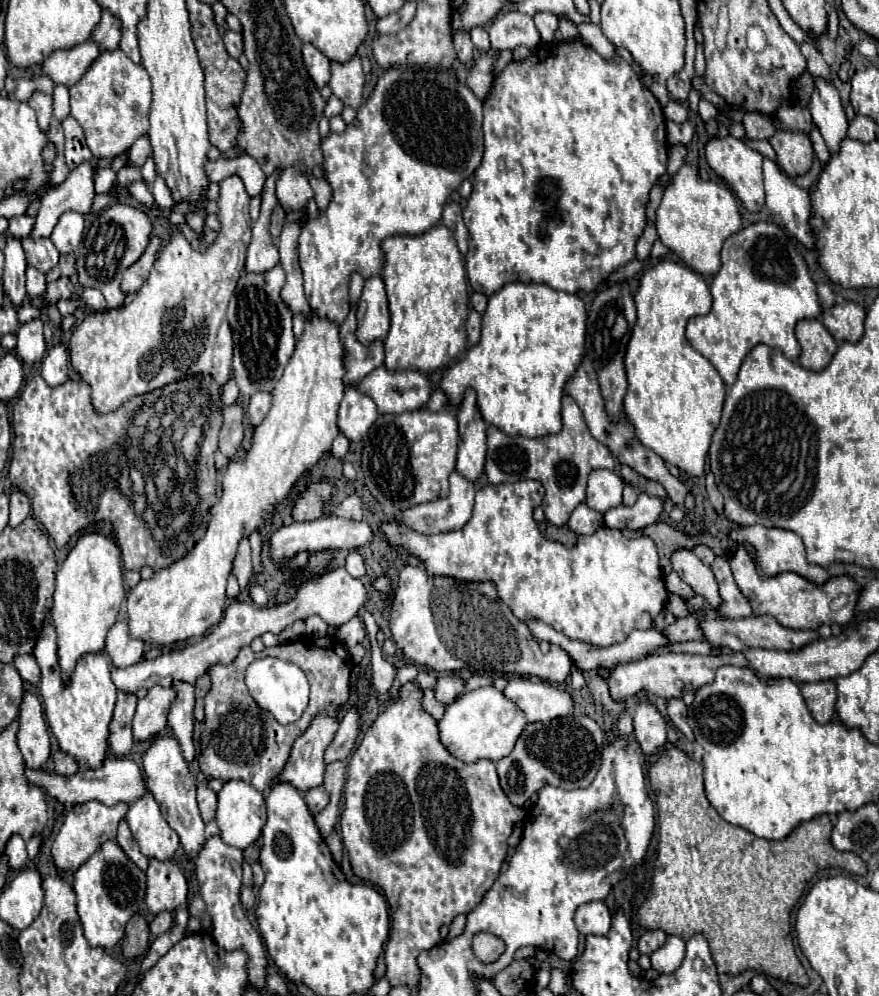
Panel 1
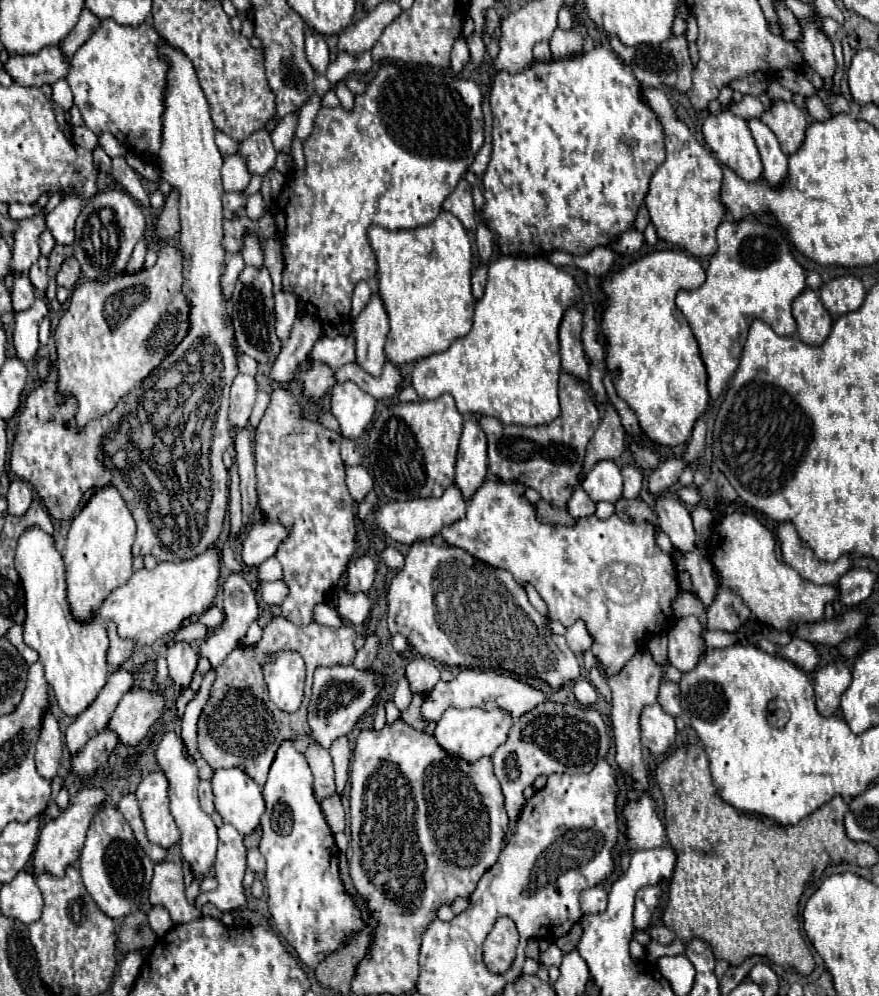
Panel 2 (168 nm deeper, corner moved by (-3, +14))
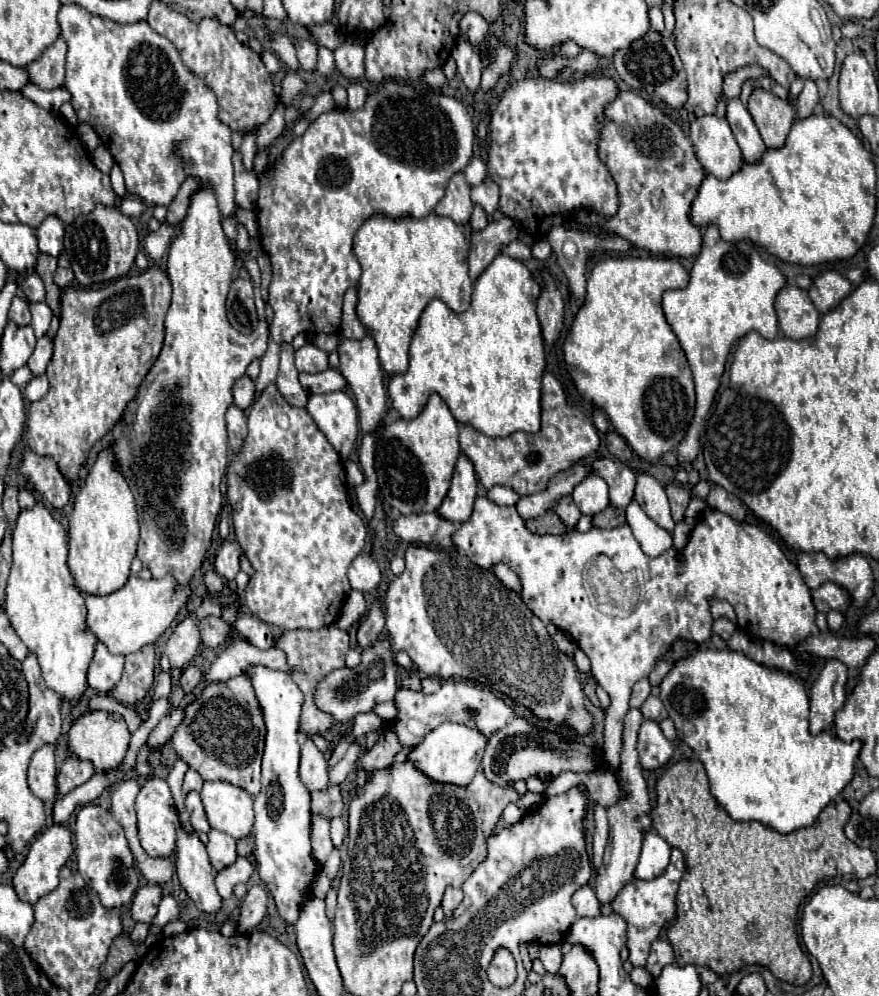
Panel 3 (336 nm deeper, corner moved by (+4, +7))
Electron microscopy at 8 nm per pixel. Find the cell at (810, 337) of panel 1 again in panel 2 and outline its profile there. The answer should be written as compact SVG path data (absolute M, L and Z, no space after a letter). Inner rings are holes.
M805 288L793 300L793 318L797 322L799 340L807 340L807 344L823 344L827 332L831 332L831 314L823 308L815 290Z

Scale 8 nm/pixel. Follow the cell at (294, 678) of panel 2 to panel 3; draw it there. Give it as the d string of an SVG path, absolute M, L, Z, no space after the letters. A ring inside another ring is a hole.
M250 667L248 675L256 689L264 721L266 721L266 749L262 757L262 791L256 795L254 811L254 859L258 863L258 873L262 883L274 897L278 915L288 923L296 925L300 907L310 899L310 889L320 873L318 861L312 857L310 847L310 793L300 781L298 775L298 757L300 757L300 707L302 693L294 685L292 677L286 671L272 671L266 667Z

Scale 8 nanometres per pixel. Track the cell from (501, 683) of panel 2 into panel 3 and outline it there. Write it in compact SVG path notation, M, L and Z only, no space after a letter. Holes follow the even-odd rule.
M446 679L440 687L440 691L426 695L426 693L416 693L410 689L398 689L396 693L396 703L398 703L398 717L394 719L394 731L398 733L402 745L416 747L422 743L424 735L430 733L434 727L438 727L442 721L456 721L464 723L468 727L480 729L484 735L492 735L498 729L506 727L516 715L512 705L496 691L488 687L478 687L474 683L468 683L464 679Z

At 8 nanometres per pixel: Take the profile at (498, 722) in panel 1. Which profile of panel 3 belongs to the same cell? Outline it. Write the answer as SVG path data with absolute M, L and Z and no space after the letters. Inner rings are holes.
M444 721L424 737L424 741L408 755L408 759L434 781L452 783L452 785L468 785L474 773L482 765L486 745L488 745L488 737L484 733L472 727L466 727L462 723Z

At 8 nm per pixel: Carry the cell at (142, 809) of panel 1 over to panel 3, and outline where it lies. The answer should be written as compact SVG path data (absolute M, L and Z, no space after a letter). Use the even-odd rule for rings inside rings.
M148 779L138 797L136 797L136 813L138 813L138 837L144 847L144 851L150 857L170 857L176 847L176 827L178 827L178 815L172 811L172 793L164 779Z

